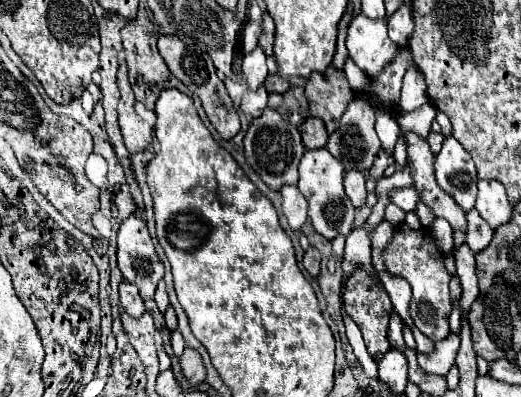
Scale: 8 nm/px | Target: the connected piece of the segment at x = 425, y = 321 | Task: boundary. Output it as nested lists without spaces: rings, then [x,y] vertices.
[[[398,224],[394,230],[394,238],[390,246],[386,248],[386,268],[394,276],[400,276],[408,280],[412,288],[412,300],[410,300],[410,314],[414,318],[414,324],[432,340],[444,340],[450,334],[448,328],[448,316],[452,312],[452,298],[450,298],[450,276],[444,268],[444,254],[436,246],[434,236],[428,228],[412,230],[406,224]]]

